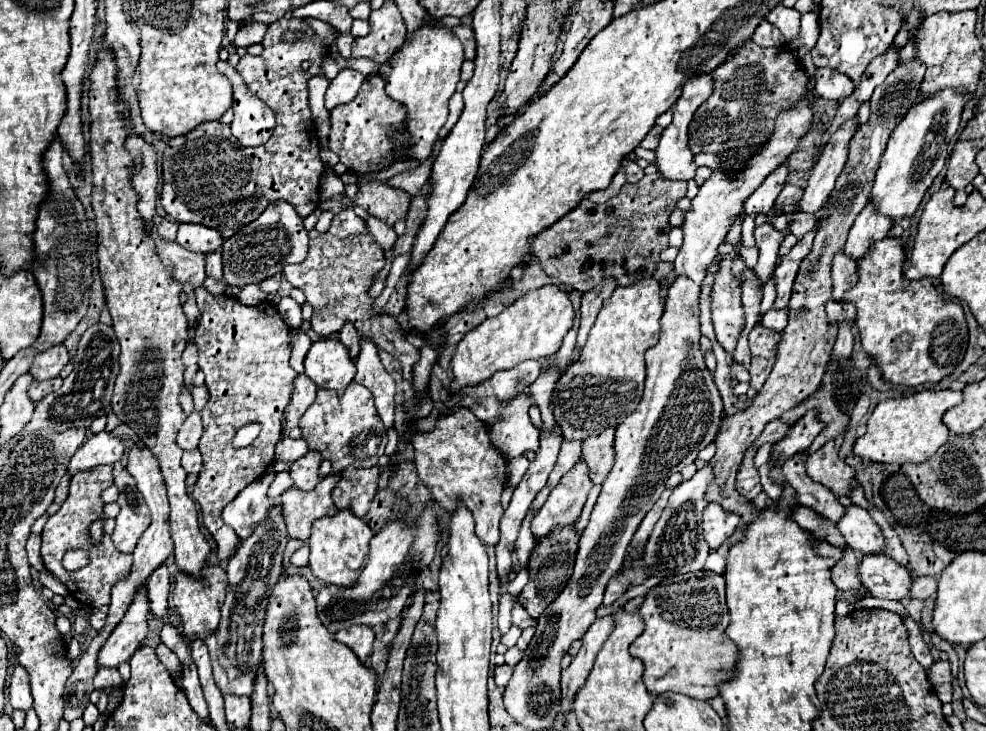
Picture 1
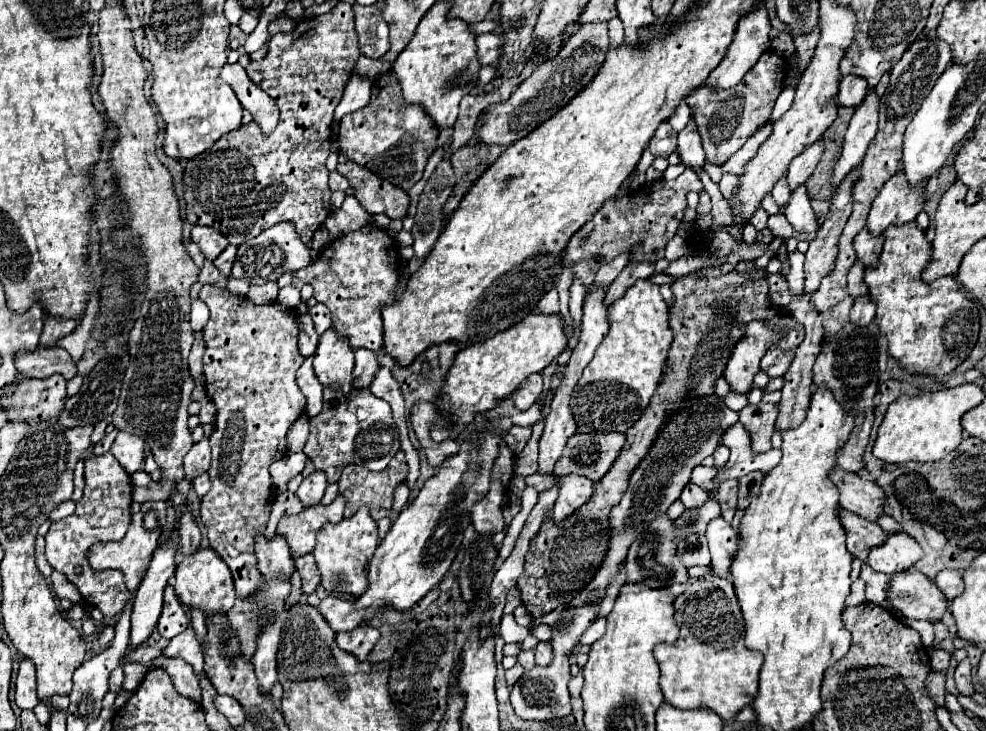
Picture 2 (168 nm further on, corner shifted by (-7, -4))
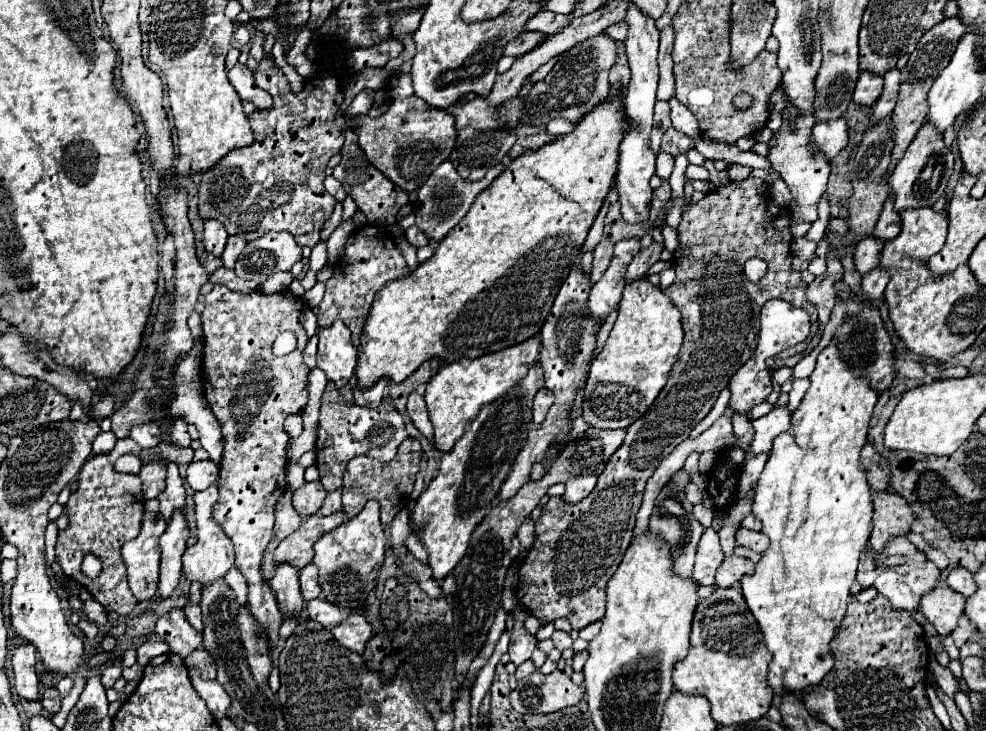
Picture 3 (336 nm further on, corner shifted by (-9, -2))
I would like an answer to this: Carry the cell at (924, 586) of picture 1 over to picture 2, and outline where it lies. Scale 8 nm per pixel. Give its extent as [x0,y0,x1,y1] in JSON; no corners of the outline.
[936,568,964,600]

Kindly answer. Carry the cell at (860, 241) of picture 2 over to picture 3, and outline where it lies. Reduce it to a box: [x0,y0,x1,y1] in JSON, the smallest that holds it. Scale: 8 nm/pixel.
[872,200,900,242]

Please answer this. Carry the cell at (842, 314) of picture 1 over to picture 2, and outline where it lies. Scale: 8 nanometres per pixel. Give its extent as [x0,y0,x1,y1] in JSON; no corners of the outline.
[848,260,868,298]

